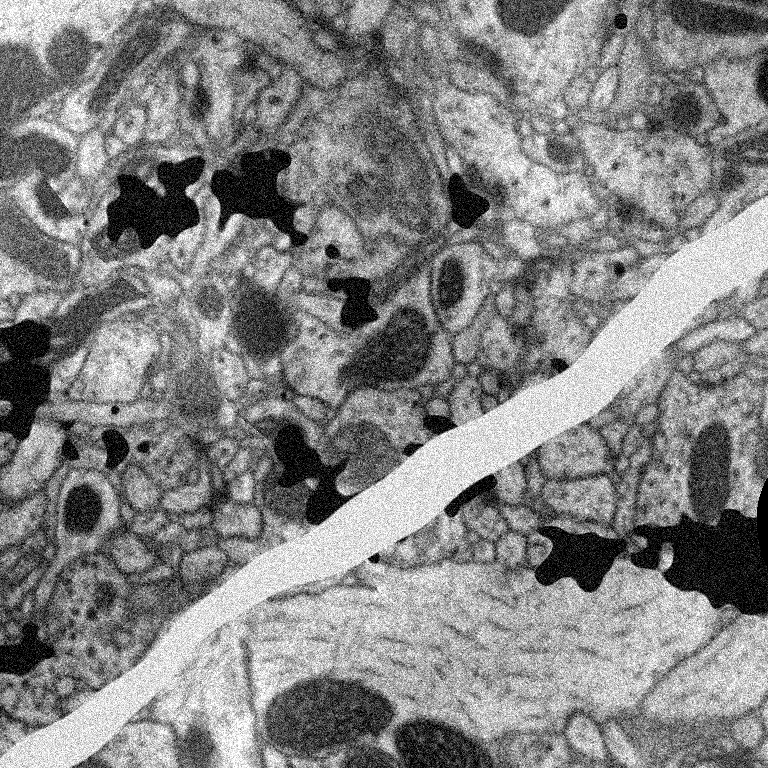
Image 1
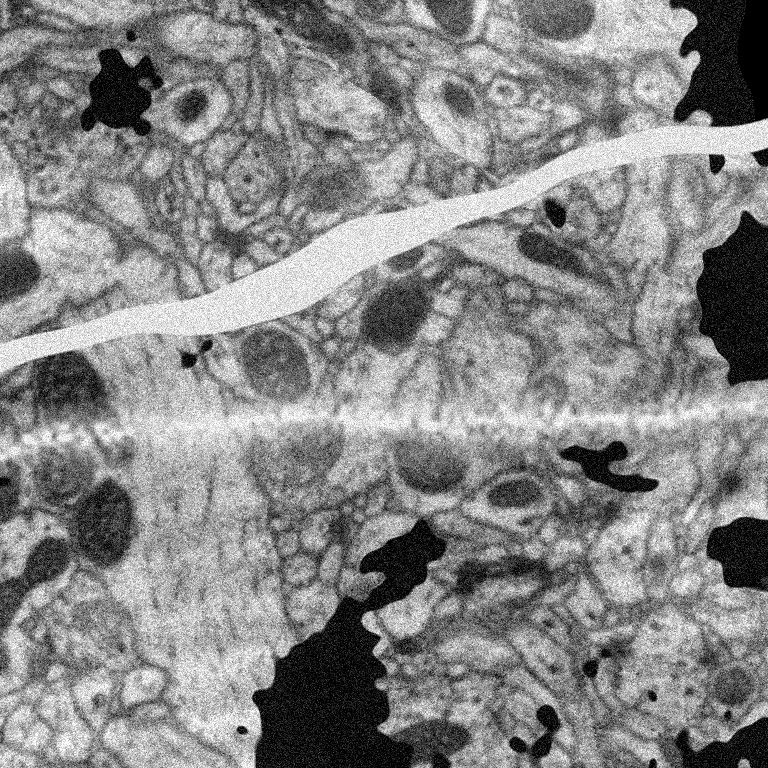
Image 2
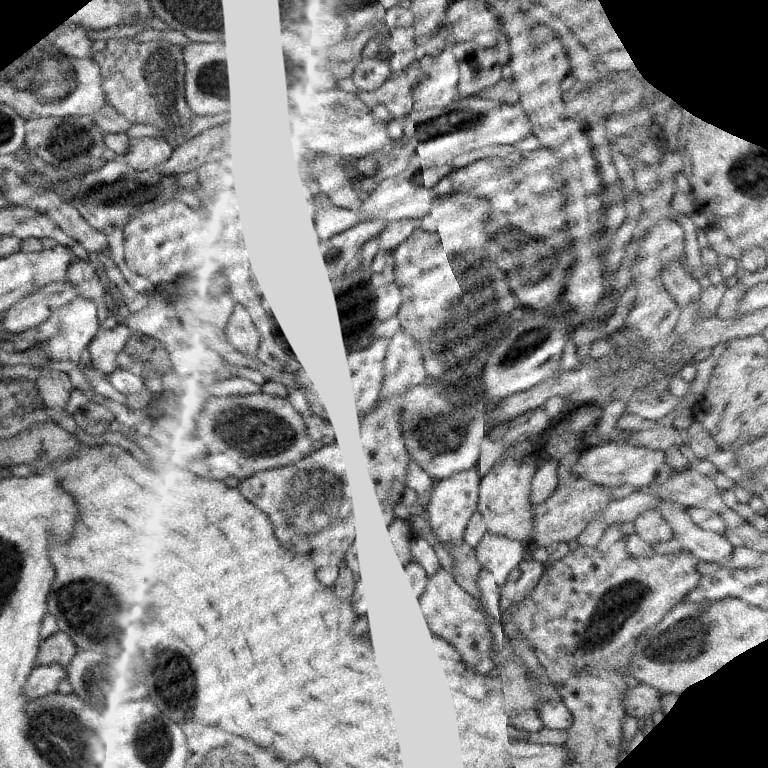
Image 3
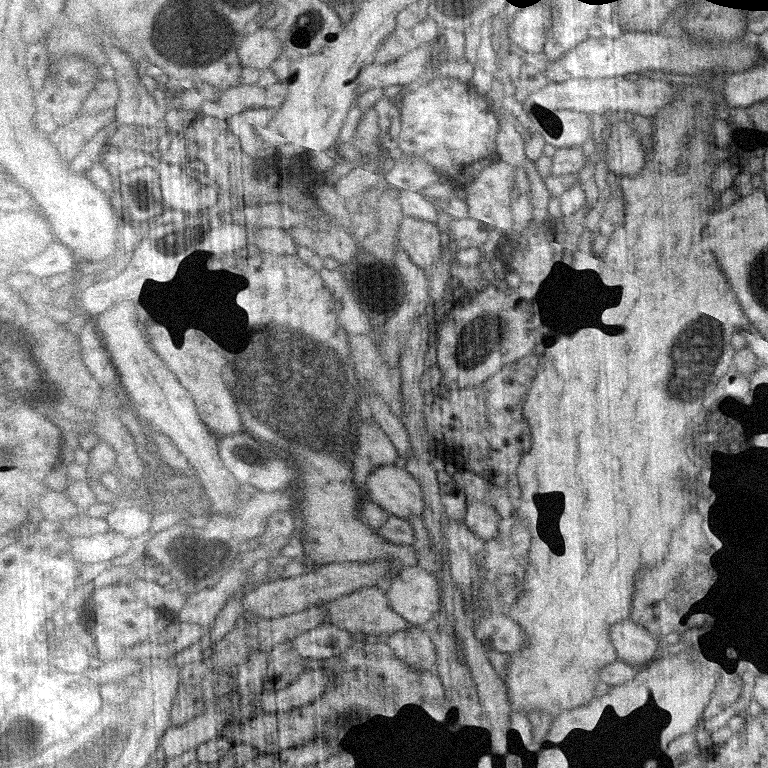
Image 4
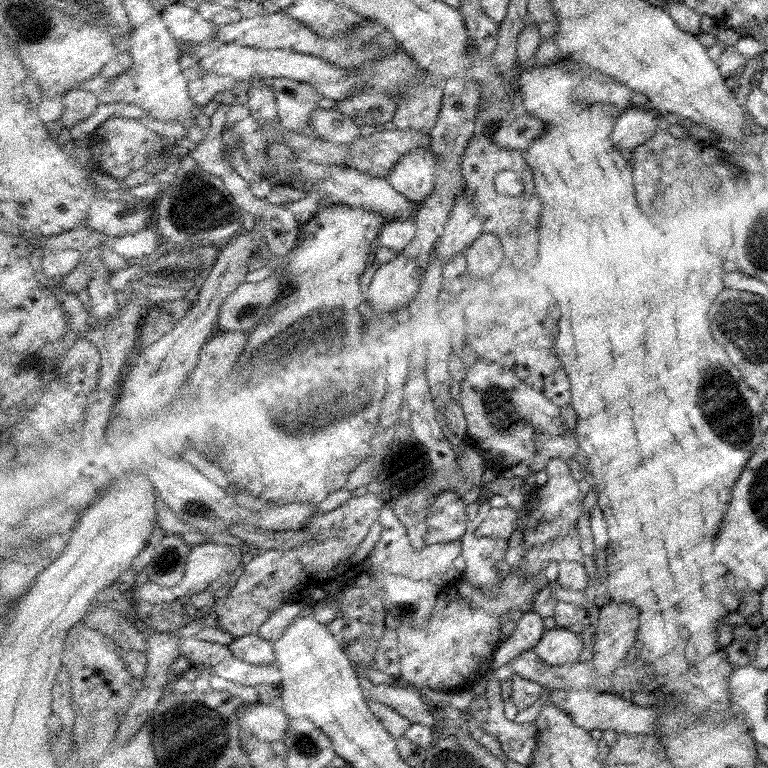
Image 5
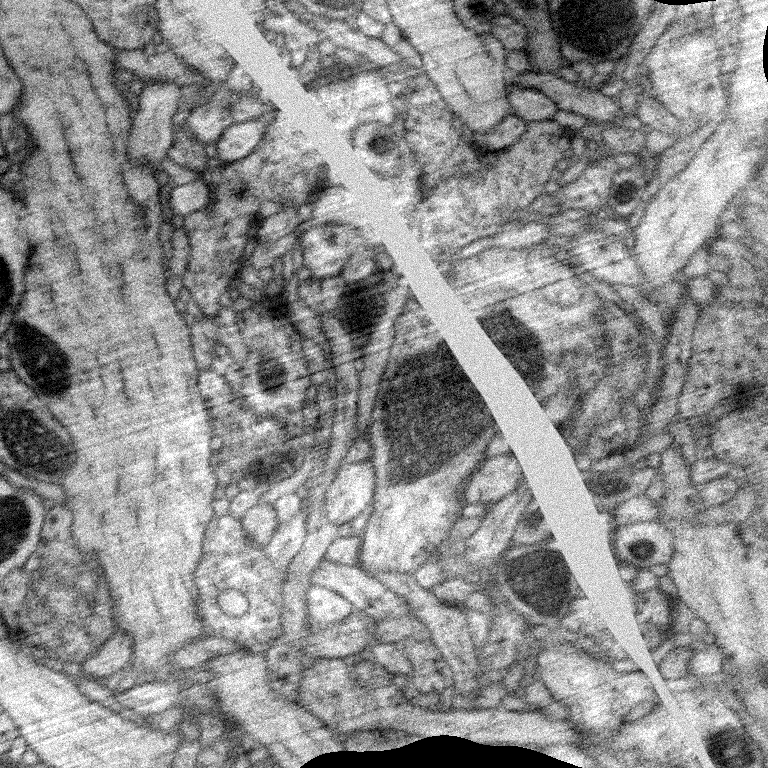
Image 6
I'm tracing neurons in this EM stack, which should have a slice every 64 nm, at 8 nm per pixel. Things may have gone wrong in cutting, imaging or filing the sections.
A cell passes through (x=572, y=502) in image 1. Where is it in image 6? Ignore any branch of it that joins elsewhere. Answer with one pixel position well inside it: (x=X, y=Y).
(x=325, y=608)

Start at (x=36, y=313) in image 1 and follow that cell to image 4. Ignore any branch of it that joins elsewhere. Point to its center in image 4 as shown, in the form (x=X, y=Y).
(x=400, y=42)

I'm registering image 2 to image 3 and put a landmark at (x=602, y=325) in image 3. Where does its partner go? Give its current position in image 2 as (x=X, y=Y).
(x=587, y=521)

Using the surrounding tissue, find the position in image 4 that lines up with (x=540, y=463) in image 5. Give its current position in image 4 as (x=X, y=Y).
(x=511, y=294)

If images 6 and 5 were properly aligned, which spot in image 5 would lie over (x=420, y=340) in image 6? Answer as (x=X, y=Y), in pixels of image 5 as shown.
(x=347, y=431)

